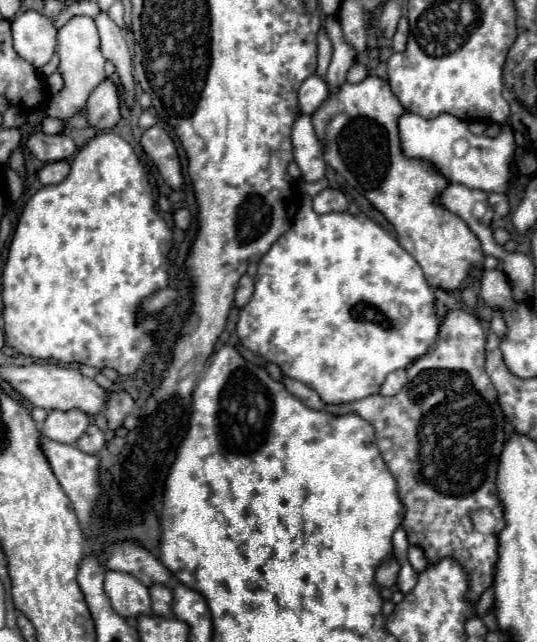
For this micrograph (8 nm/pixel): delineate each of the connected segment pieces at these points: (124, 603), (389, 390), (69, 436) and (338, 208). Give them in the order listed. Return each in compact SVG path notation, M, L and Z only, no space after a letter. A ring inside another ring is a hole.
M107 570L105 572L105 594L111 600L113 610L123 618L139 616L139 614L153 614L147 586L143 586L131 574Z
M395 370L395 372L391 372L391 374L385 378L383 386L381 386L381 394L383 394L383 396L395 396L395 394L405 386L405 380L407 380L407 372L405 372L405 370Z
M51 410L41 426L41 432L43 436L55 442L75 444L79 436L87 430L87 426L89 426L89 416L81 410L69 410L69 412Z
M325 188L313 198L313 210L317 214L329 214L329 212L347 212L349 200L347 196L337 188Z

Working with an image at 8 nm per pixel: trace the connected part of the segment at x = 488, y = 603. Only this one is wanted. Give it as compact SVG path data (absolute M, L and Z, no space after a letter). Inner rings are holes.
M487 588L487 590L483 592L483 596L479 598L479 602L477 602L477 612L479 612L479 616L483 616L491 606L493 606L493 588Z

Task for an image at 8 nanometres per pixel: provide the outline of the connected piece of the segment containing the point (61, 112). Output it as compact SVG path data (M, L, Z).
M73 16L63 28L57 30L57 46L59 46L59 60L61 60L59 72L63 74L65 88L49 98L45 112L55 118L73 118L85 110L89 94L105 78L105 72L103 72L105 58L99 48L97 26L89 16Z

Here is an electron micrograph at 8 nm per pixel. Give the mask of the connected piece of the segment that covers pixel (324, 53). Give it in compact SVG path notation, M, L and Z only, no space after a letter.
M321 28L319 31L319 66L317 66L317 76L327 76L331 54L333 54L331 40L325 36L325 31Z

